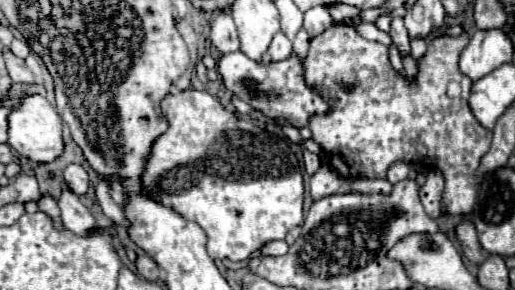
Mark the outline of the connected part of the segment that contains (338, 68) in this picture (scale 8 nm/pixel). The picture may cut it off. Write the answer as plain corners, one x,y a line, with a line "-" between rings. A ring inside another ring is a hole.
335,25
327,31
323,31
321,35
313,37
311,43
309,43
309,53
307,53
307,59
305,59
305,79
307,79
307,87
315,87
329,103
331,103
331,111
327,115
311,115
311,123
309,123
309,129
313,133
313,141
325,151
325,155
329,157
329,163
333,165
333,169
345,177
345,179
363,179
363,177
369,177
369,179
385,179
387,177
387,171
389,167
395,163
395,161
407,161
407,163
423,163
423,161
429,161
429,167
433,169
439,169
445,177
445,193
441,197
441,211
447,213
447,215
453,215
453,217
465,217
473,211
475,207
475,199
477,199
477,191
475,191
475,171
479,167
479,161
481,157
489,151
489,145
491,145
491,137
493,133
489,129
485,129
471,113
469,105
467,105
467,99
469,99
469,91
471,91
471,79
461,73
459,69
459,55
461,51
467,47
469,43
469,33
463,31
459,37
447,37
447,35
439,35
435,37
433,41
429,41
427,45
427,55
419,59
417,63
417,75
413,79
397,73
393,67
391,67
391,61
389,61
389,55
387,55
387,47
377,43
377,41
367,41
363,37
359,37
351,27
345,27
345,25
-
457,69
459,69
459,99
457,99
457,93
453,89
451,93
451,85
455,87
455,81
457,81

